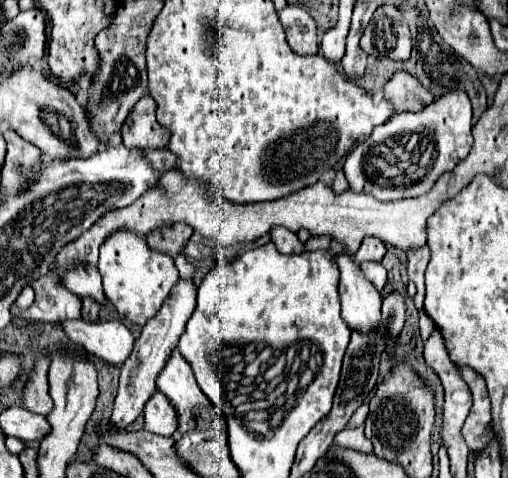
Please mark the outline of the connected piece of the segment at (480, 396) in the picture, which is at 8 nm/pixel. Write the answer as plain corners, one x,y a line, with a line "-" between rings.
455,365
455,367
461,373
461,377
467,381
467,385
471,387
471,393
473,393
473,407
463,423
461,435
469,445
469,449
473,449
473,455
475,455
485,445
485,437
481,433
491,419
491,401
487,395
485,379
475,369
471,369
467,365

